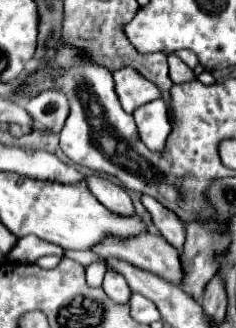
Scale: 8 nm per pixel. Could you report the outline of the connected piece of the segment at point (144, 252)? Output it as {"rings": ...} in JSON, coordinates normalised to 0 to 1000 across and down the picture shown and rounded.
{"rings":[[[572,716],[564,729],[513,729],[513,741],[496,741],[496,729],[445,729],[445,741],[428,741],[428,753],[394,753],[394,765],[428,784],[479,784],[657,832],[758,875],[784,845],[758,765],[682,716]]]}

